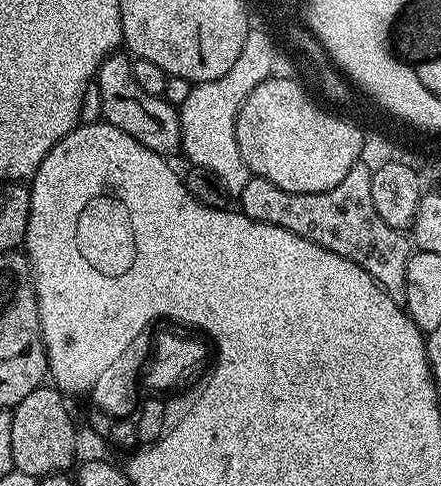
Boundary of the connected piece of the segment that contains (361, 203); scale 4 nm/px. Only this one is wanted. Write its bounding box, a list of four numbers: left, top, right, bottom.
[239,161,411,303]

